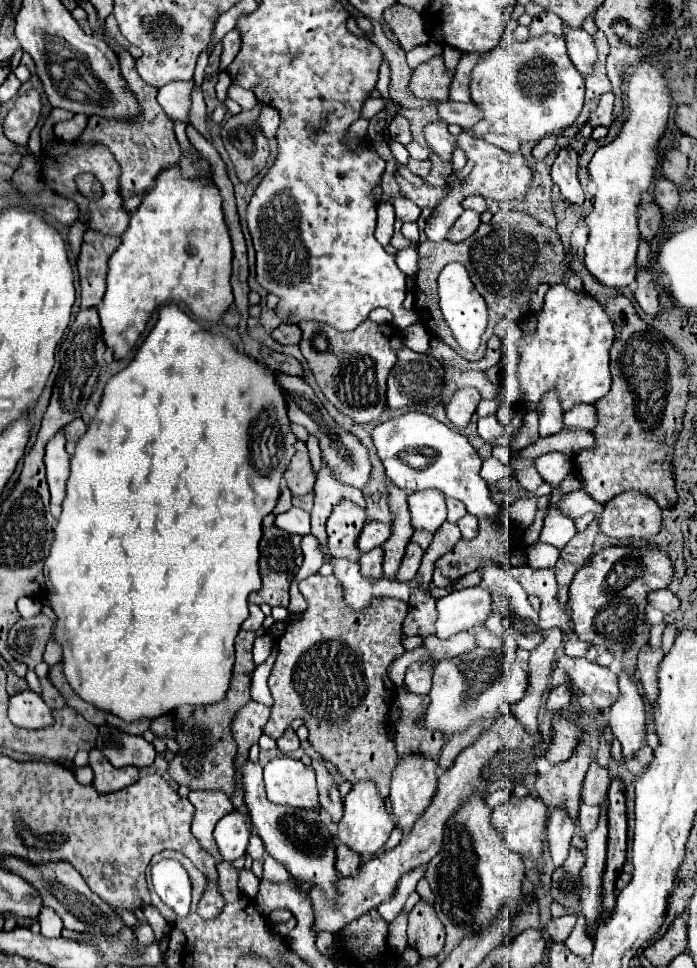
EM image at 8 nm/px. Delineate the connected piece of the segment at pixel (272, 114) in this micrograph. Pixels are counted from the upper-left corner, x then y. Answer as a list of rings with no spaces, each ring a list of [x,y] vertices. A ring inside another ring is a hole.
[[[263,106],[261,108],[261,116],[257,118],[257,124],[261,124],[261,132],[265,132],[267,136],[270,156],[267,160],[266,168],[270,168],[273,165],[273,160],[277,155],[277,142],[275,140],[275,132],[277,132],[277,126],[279,126],[279,112],[271,106]]]

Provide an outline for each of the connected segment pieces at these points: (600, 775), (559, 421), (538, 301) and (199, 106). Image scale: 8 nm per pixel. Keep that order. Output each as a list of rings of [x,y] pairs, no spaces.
[[[591,762],[587,776],[583,780],[583,790],[581,790],[581,802],[585,804],[601,804],[605,800],[605,790],[609,788],[609,776],[607,770]]]
[[[553,394],[543,396],[543,414],[539,416],[539,434],[541,437],[553,436],[563,428],[563,410],[559,400]]]
[[[539,284],[539,286],[537,286],[537,290],[533,292],[531,302],[529,302],[529,308],[531,308],[533,312],[541,310],[541,306],[543,306],[543,296],[545,296],[545,292],[547,292],[547,290],[549,290],[549,286],[547,286],[547,284]]]
[[[197,86],[191,90],[189,122],[191,122],[203,136],[207,136],[209,128],[207,128],[207,122],[205,122],[205,102],[203,102],[203,92],[201,92],[201,88],[197,88]]]

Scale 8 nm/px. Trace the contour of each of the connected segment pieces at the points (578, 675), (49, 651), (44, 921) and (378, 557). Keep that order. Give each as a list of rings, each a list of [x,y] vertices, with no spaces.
[[[559,654],[557,668],[567,672],[571,684],[589,696],[595,708],[609,708],[619,696],[617,674],[609,668],[589,662],[587,658],[569,658],[565,654]]]
[[[51,638],[45,648],[43,661],[50,667],[61,661],[62,650],[60,646],[55,642],[54,638]]]
[[[43,908],[41,916],[39,916],[39,924],[41,924],[41,934],[45,938],[59,938],[61,930],[63,930],[63,922],[57,916],[57,912],[53,912],[51,908]]]
[[[373,548],[371,552],[363,554],[359,560],[361,566],[361,574],[369,580],[379,580],[383,576],[383,548]]]

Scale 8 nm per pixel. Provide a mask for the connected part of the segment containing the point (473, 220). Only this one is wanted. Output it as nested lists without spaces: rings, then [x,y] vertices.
[[[465,210],[465,212],[457,218],[457,222],[453,224],[453,230],[449,230],[447,240],[449,240],[449,242],[455,242],[455,244],[461,242],[461,240],[467,240],[467,238],[477,230],[479,224],[481,224],[479,214],[473,212],[473,210]]]

